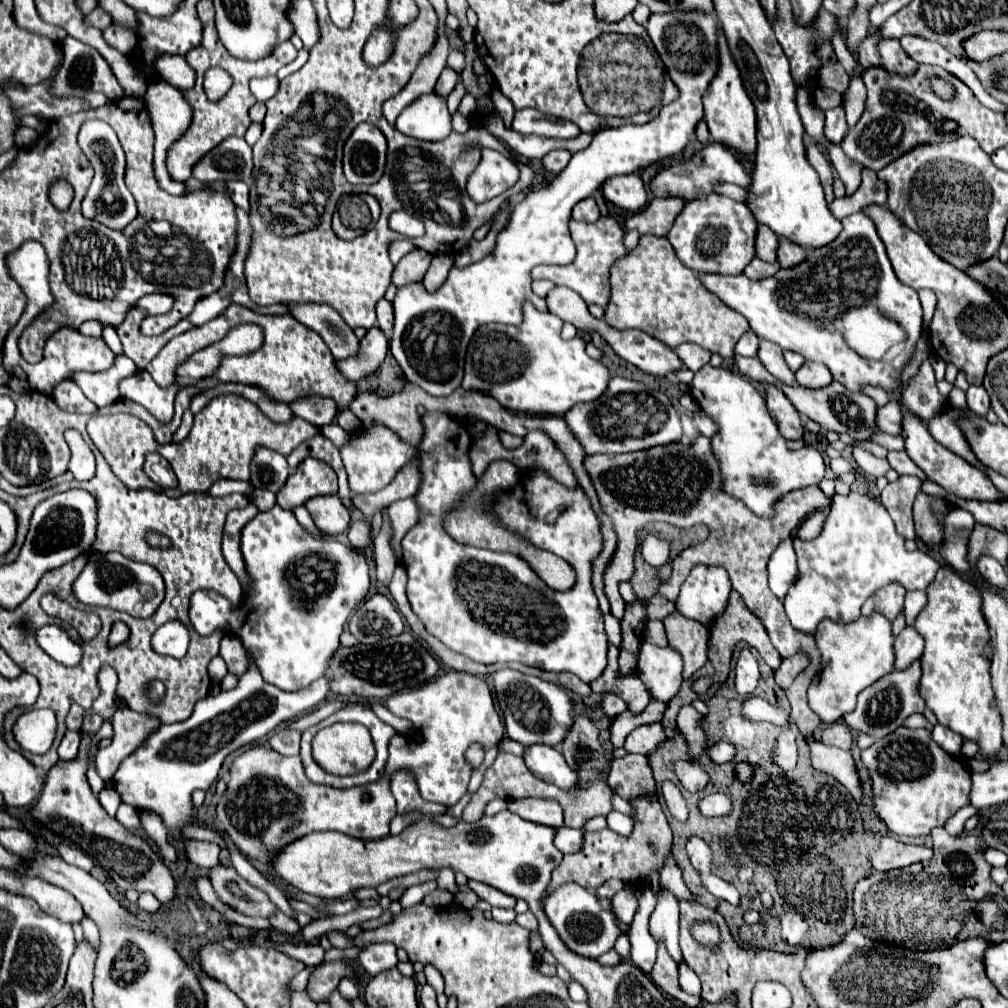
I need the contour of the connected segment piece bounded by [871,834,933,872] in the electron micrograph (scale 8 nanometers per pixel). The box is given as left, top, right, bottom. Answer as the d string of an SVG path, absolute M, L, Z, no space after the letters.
M893 834L883 836L877 852L871 854L871 864L875 870L885 872L893 868L905 868L915 862L925 862L933 856L933 850L919 844L905 844L897 840Z

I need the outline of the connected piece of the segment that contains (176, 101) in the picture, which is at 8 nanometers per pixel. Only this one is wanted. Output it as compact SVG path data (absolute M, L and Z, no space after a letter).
M155 80L153 84L149 84L147 94L145 94L145 104L147 104L147 108L153 116L153 128L155 128L155 134L157 134L154 168L159 186L173 196L182 195L185 190L185 182L174 180L169 175L166 160L169 148L179 140L179 136L185 134L185 128L189 128L189 124L191 124L191 106L189 106L189 102L185 102L185 96L177 88L169 86L165 80Z

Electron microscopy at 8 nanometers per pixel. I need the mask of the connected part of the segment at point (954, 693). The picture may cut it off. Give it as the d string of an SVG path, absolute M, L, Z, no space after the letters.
M943 566L927 586L927 596L929 602L915 620L919 634L925 638L925 652L921 656L921 694L941 724L949 726L965 740L979 742L981 754L995 756L1003 746L1003 718L993 706L995 692L989 670L993 652L989 626L985 626L981 614L981 594L973 584L959 578L955 570Z

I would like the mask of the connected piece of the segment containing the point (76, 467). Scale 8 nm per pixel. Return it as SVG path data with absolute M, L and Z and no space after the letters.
M65 434L65 440L71 448L71 462L69 470L73 472L75 480L89 480L95 474L95 456L89 446L83 442L79 434Z

